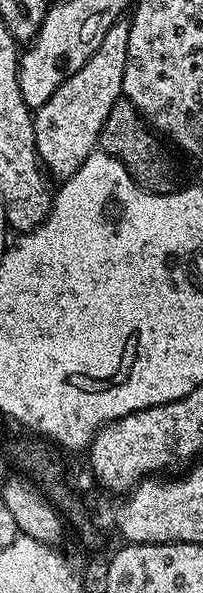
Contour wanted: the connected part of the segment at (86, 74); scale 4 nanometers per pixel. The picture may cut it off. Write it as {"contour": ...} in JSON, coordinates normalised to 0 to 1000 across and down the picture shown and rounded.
{"contour":[[[601,30],[552,40],[488,71],[453,98],[369,125],[315,130],[281,142],[271,159],[212,180],[177,184],[163,197],[182,256],[246,298],[315,307],[369,295],[483,248],[507,206],[547,192],[547,179],[601,167],[606,125],[626,111],[640,35]]]}

